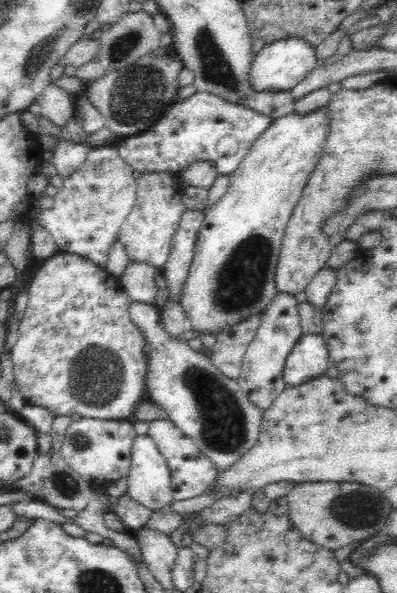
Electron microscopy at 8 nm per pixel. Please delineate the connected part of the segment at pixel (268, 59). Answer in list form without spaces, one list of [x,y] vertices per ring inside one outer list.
[[[290,36],[275,42],[267,43],[253,59],[251,66],[251,85],[255,92],[287,91],[294,88],[319,65],[316,46],[299,36]]]

